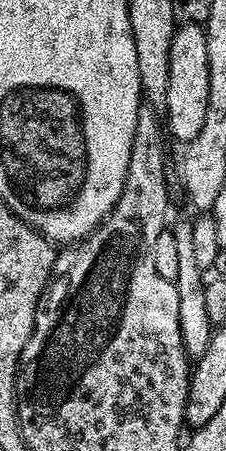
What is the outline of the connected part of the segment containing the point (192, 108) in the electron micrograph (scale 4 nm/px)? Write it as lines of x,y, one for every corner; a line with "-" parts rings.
198,24
177,27
170,47
170,84
166,107
166,128
176,140
189,142
197,137
206,116
210,74
207,68
207,38

